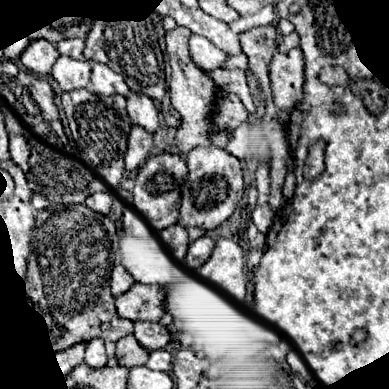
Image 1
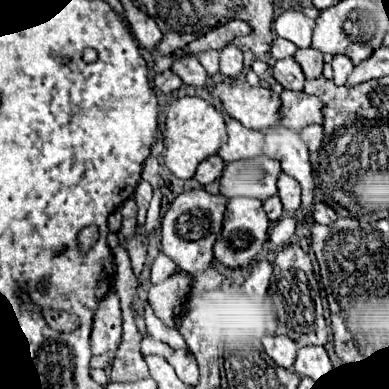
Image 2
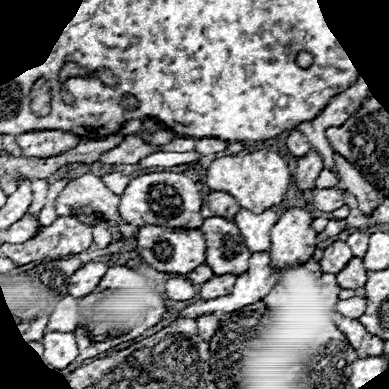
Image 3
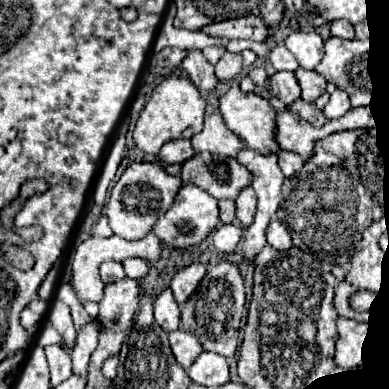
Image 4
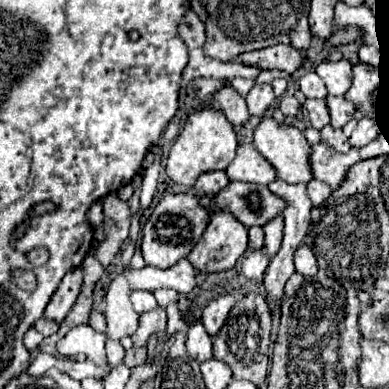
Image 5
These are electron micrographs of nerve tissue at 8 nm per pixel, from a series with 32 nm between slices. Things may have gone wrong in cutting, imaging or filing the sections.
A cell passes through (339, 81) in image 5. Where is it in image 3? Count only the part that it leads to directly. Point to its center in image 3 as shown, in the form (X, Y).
(383, 253)

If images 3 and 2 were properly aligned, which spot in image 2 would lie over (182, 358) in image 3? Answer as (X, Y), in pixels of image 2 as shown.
(351, 246)

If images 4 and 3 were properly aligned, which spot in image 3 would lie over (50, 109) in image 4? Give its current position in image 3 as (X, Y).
(183, 51)

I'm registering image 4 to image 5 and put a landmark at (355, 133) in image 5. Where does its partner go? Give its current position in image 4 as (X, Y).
(327, 108)

